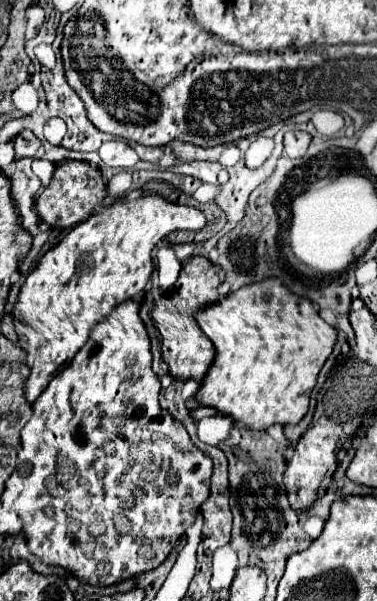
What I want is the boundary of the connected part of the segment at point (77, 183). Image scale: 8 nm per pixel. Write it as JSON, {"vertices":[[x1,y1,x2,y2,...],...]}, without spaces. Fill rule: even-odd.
{"vertices":[[63,161,55,167,51,183,37,197,35,209,37,209,37,215,41,217,41,221,49,223,51,227,71,229,77,223,91,217,95,207,99,207,105,197,107,197,107,187,105,187,105,181,103,181,99,169,91,167,85,161]]}

